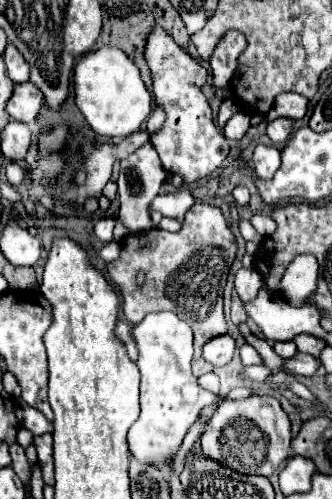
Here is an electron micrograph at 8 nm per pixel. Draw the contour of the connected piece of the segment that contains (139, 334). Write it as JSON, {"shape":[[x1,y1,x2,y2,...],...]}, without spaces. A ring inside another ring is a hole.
{"shape":[[162,311,162,313,146,315,142,323,132,327,132,337,134,337,136,347,138,347,136,365,142,373,142,381,140,381,140,407,142,407,142,413,140,413,138,421,128,431,128,447,130,447,132,455,142,463,166,465,176,455,186,431,198,419,200,411,214,401,214,395,210,391,202,389,198,385,196,377,190,371,190,359,192,359,192,353,194,353,194,349,192,349,192,329,176,313]]}

